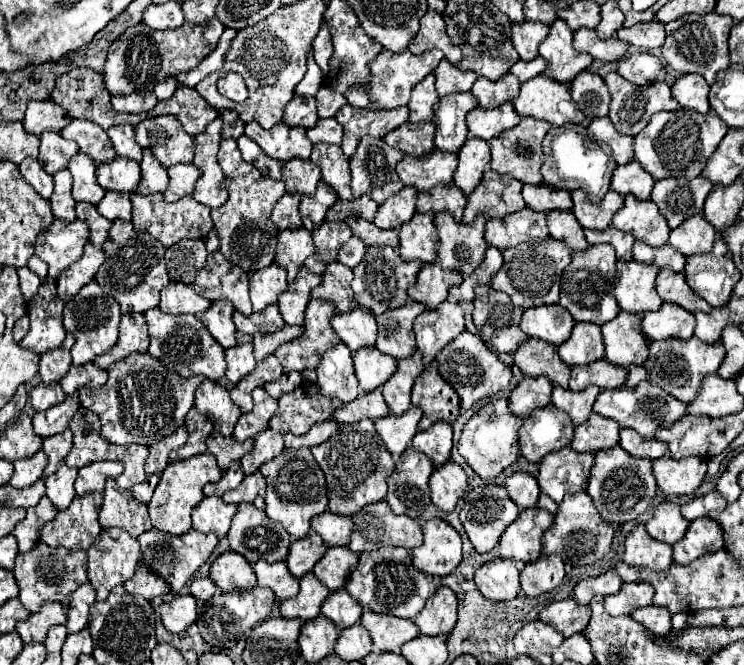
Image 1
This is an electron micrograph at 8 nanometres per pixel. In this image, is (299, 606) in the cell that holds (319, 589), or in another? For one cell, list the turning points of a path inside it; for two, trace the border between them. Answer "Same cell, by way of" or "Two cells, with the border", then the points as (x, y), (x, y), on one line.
Same cell, by way of (319, 591)

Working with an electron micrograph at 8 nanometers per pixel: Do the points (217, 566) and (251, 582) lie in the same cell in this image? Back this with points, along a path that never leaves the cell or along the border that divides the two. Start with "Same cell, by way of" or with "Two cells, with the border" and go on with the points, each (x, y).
Same cell, by way of (235, 570)

